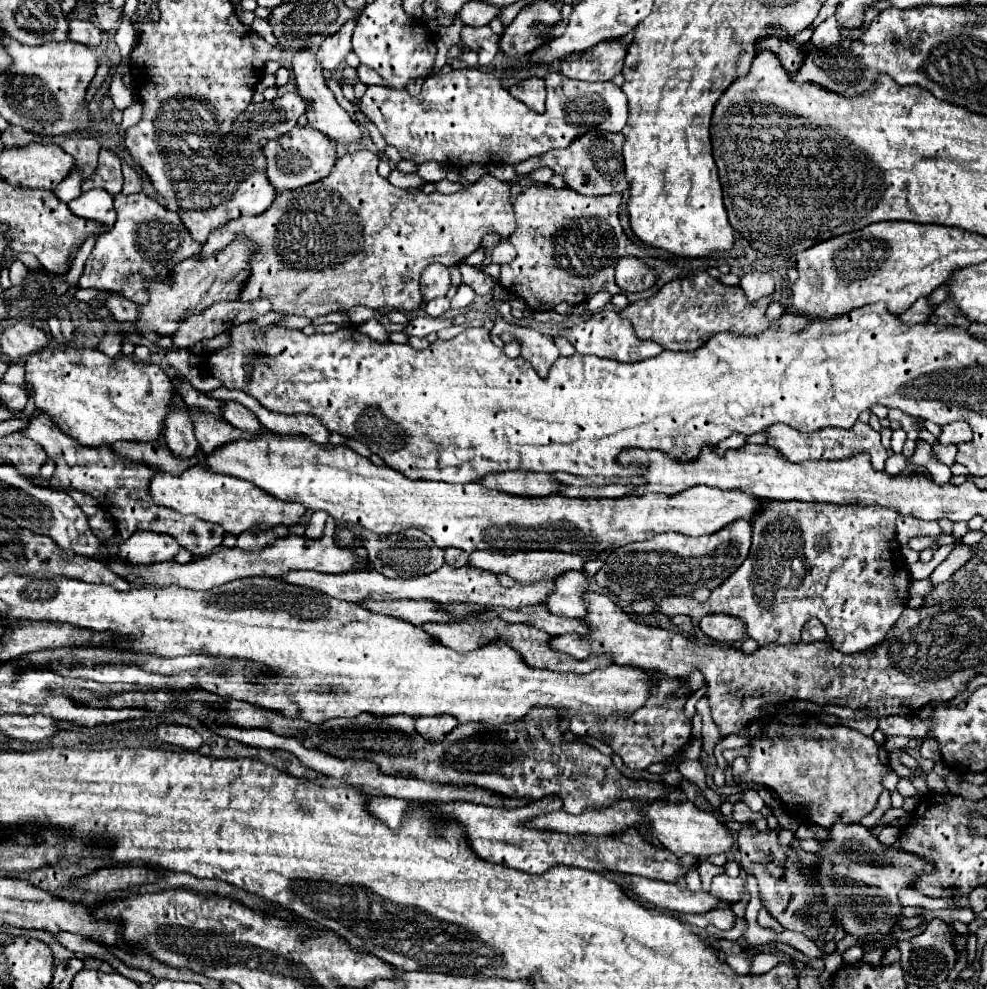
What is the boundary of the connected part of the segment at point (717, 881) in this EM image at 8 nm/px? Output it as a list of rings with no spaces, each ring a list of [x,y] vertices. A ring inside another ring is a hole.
[[[717,875],[711,883],[713,895],[727,899],[729,903],[737,903],[743,897],[743,879],[741,877],[729,877],[729,875]]]

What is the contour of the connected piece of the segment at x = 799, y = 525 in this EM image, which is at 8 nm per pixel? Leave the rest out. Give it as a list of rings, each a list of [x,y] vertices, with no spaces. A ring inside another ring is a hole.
[[[765,499],[765,513],[751,521],[753,543],[741,567],[713,589],[705,603],[693,597],[665,597],[657,603],[657,611],[667,617],[683,613],[697,621],[709,613],[729,613],[747,625],[747,635],[757,645],[797,643],[803,625],[815,617],[825,625],[835,649],[845,655],[865,651],[885,639],[909,601],[909,571],[895,535],[897,517],[897,509],[883,505],[805,505],[805,501]]]

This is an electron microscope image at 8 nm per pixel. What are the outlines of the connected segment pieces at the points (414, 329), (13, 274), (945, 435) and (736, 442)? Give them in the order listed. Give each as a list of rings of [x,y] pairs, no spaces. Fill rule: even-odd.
[[[423,315],[423,317],[415,317],[411,321],[411,325],[405,329],[405,333],[415,335],[415,337],[427,337],[429,333],[439,331],[443,327],[449,327],[449,325],[451,325],[451,321],[447,321],[447,319],[433,319],[429,315]]]
[[[19,260],[9,266],[9,278],[12,286],[21,287],[28,275],[28,268]]]
[[[955,421],[941,427],[941,435],[939,435],[941,445],[959,445],[959,443],[967,443],[969,439],[971,439],[971,429],[967,421]]]
[[[733,433],[731,437],[727,437],[725,441],[721,441],[721,443],[719,443],[717,451],[719,451],[721,455],[725,455],[725,451],[727,451],[727,449],[731,449],[731,447],[741,447],[743,443],[745,443],[745,435],[739,435],[739,433]]]

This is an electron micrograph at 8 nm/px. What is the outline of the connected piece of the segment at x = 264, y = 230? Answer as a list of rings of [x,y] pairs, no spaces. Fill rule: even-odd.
[[[353,151],[353,153],[347,153],[343,157],[339,157],[337,165],[333,167],[333,173],[323,179],[323,181],[317,181],[313,185],[305,185],[301,189],[293,189],[293,191],[283,191],[277,195],[277,199],[273,201],[273,205],[269,207],[269,211],[257,215],[257,217],[241,217],[237,221],[231,221],[229,225],[225,225],[223,229],[217,229],[209,235],[207,243],[203,245],[203,251],[201,255],[197,257],[209,257],[213,253],[217,253],[219,249],[223,249],[225,245],[229,245],[239,233],[247,235],[249,239],[253,239],[259,247],[259,253],[253,255],[253,261],[251,261],[251,277],[249,281],[243,285],[241,289],[241,301],[251,301],[251,299],[269,299],[271,301],[271,309],[275,313],[283,313],[283,315],[303,315],[303,317],[319,317],[319,315],[329,315],[333,311],[341,311],[341,313],[347,313],[353,305],[365,305],[365,307],[371,307],[371,309],[395,309],[395,311],[403,311],[403,313],[409,313],[409,311],[415,311],[422,305],[423,297],[419,293],[419,277],[421,277],[421,271],[427,267],[427,265],[433,265],[433,263],[441,263],[445,267],[451,267],[451,265],[459,265],[463,263],[463,259],[467,259],[473,251],[479,249],[481,245],[481,239],[487,235],[487,233],[493,233],[497,231],[499,235],[503,237],[509,237],[515,229],[515,215],[513,215],[513,205],[511,205],[511,199],[509,199],[509,183],[503,183],[491,175],[483,175],[477,183],[473,185],[467,185],[463,189],[459,189],[457,193],[453,195],[441,195],[441,193],[431,193],[431,195],[425,195],[423,191],[417,191],[417,189],[397,189],[393,187],[387,179],[383,179],[379,173],[377,173],[377,165],[379,165],[379,155],[375,155],[373,151]]]

